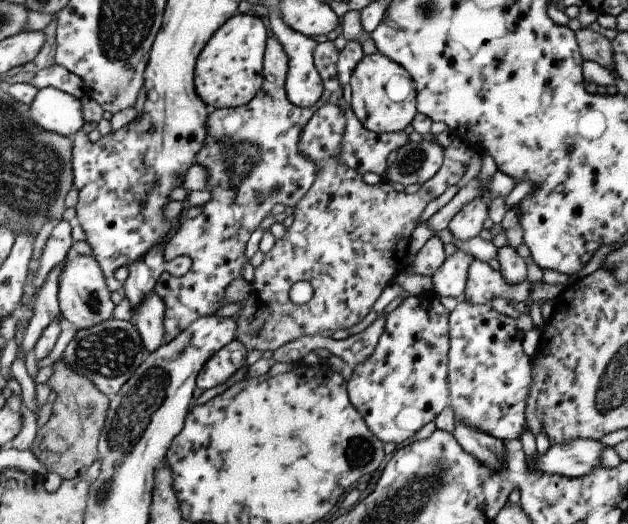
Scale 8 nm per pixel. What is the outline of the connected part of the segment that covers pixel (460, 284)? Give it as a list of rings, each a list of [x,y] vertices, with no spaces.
[[[457,250],[446,256],[441,268],[432,276],[432,289],[438,297],[445,296],[462,299],[465,292],[468,270],[473,262],[473,256]]]

